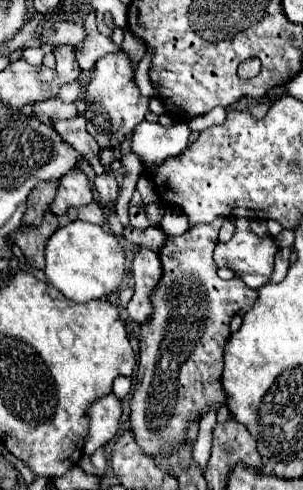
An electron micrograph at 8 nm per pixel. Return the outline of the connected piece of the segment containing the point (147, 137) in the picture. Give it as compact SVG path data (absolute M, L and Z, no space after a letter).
M141 121L131 133L129 151L139 157L145 169L161 165L161 161L183 153L189 141L189 127L185 123L175 123L163 127L159 123Z

